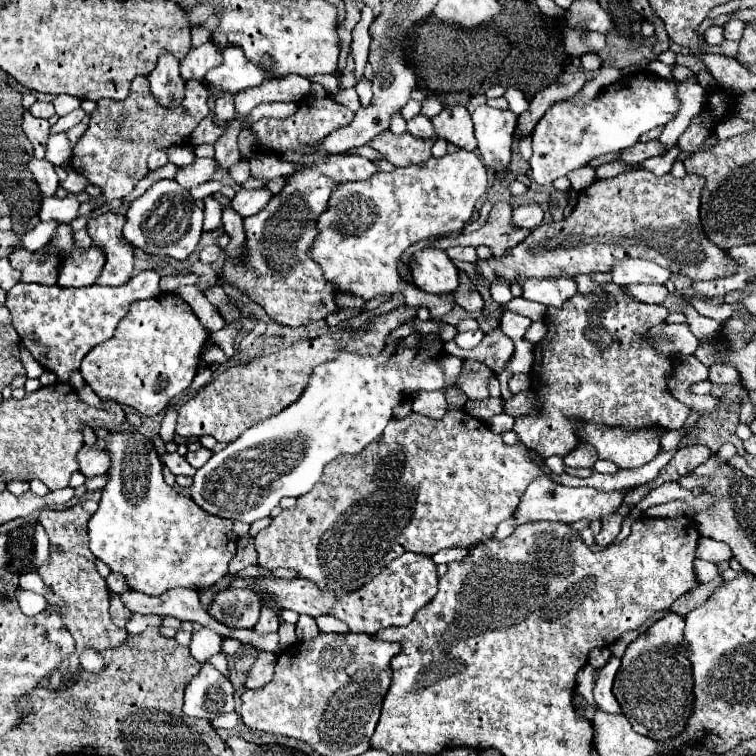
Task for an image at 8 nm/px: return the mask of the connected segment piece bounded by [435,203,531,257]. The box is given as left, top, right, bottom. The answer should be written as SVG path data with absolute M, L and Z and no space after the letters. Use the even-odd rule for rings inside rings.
M495 203L483 227L467 235L443 237L435 243L435 247L447 249L455 245L469 245L469 247L487 245L493 251L493 255L501 257L507 249L515 247L531 233L529 229L515 229L515 225L511 225L511 213L513 213L513 207L509 203Z

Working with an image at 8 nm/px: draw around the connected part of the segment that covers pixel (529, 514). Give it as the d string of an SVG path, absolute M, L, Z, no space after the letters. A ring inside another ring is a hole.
M537 477L531 481L527 491L521 497L521 503L515 511L517 523L529 523L529 521L563 521L563 523L573 523L587 519L589 523L593 521L603 521L611 513L619 509L623 503L623 497L629 493L627 489L617 489L617 491L599 491L593 487L563 487L559 483L553 483L551 477Z

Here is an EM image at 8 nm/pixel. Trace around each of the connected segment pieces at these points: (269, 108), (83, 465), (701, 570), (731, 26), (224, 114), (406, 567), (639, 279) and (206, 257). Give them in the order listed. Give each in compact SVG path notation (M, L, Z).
M269 103L269 105L259 105L259 107L255 107L247 115L247 119L249 119L249 125L253 125L255 121L259 121L263 117L289 117L295 109L297 109L295 103Z
M83 445L81 451L77 453L77 463L79 463L79 471L85 477L95 477L95 475L105 475L111 459L109 453L105 453L105 449L97 449L97 447L87 447Z
M695 559L695 575L701 583L709 583L717 577L717 565L715 563L709 563L709 561L701 561L701 559Z
M729 21L729 23L725 23L725 39L739 41L741 35L743 35L743 29L745 29L743 21Z
M221 93L215 105L215 123L219 121L231 121L235 117L235 95L233 93Z
M403 553L401 557L393 559L387 567L381 569L367 585L357 591L335 595L329 589L319 589L313 581L307 579L275 579L275 577L257 577L255 591L261 595L265 593L275 601L279 609L291 609L299 615L333 615L349 625L351 633L369 633L375 635L379 629L385 627L403 627L413 621L413 615L425 607L437 595L437 571L435 563L427 555L419 553Z
M627 259L619 261L619 265L611 267L613 283L617 285L631 285L631 283L659 283L663 285L667 279L671 279L671 271L663 269L655 263L649 263L645 259Z
M211 245L211 247L205 247L201 253L199 253L199 259L201 263L213 263L217 261L221 255L221 247L219 245Z

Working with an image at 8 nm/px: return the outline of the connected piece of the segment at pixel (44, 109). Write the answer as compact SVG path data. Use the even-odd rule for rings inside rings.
M35 101L35 103L29 107L29 111L31 111L33 117L43 117L43 119L49 119L51 115L55 115L53 103L41 103L41 101Z

